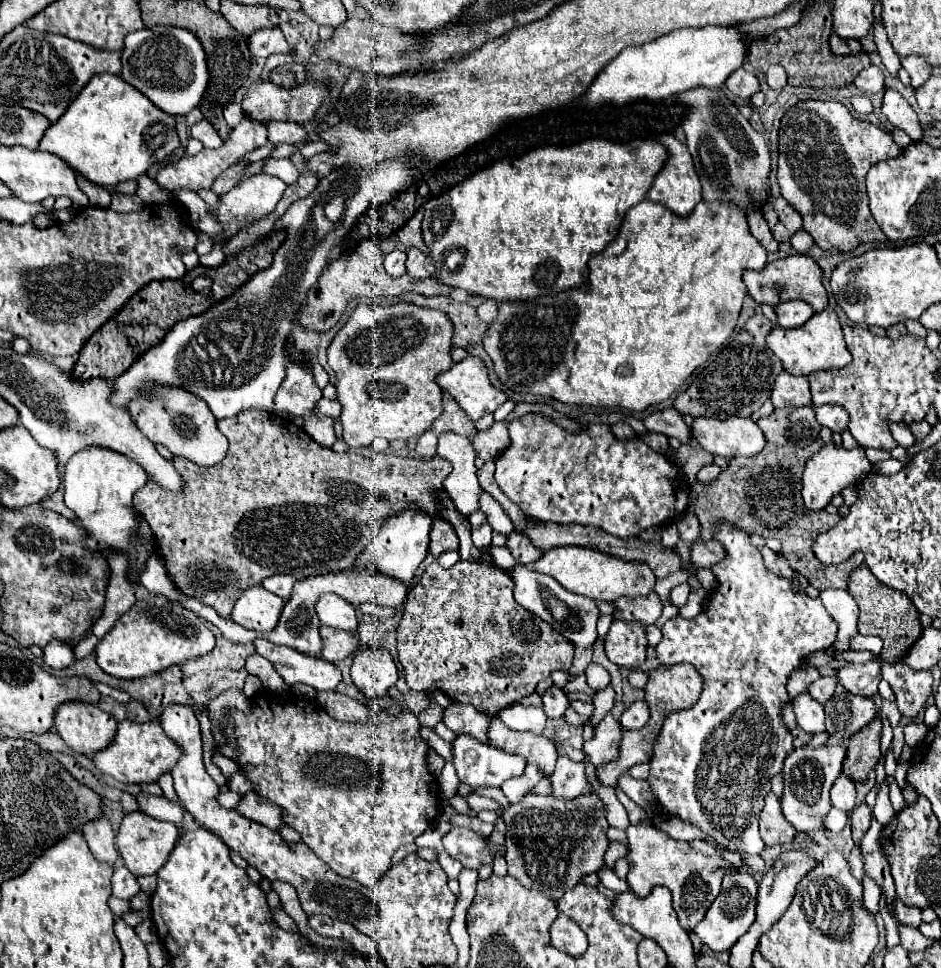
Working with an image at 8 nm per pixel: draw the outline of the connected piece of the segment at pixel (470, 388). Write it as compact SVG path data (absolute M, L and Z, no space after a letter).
M468 355L464 361L454 363L452 369L444 371L438 381L474 421L484 413L494 413L508 401L508 395L490 383L488 369L480 357Z

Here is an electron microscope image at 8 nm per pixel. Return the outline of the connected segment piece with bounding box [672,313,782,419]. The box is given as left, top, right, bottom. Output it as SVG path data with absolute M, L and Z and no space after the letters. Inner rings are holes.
M756 313L754 317L750 317L746 321L746 325L742 327L742 331L724 345L724 349L720 349L716 355L712 355L708 359L708 363L704 363L698 371L700 375L694 377L692 385L680 393L676 399L674 399L674 409L680 413L680 415L692 415L694 419L696 417L716 417L716 419L728 419L732 415L736 417L750 417L754 411L758 411L762 407L762 403L766 399L770 399L770 393L772 393L772 387L774 387L774 381L778 377L778 373L782 371L782 363L780 359L768 349L766 345L766 337L770 335L770 331L774 329L774 323L770 319L766 319L762 313Z

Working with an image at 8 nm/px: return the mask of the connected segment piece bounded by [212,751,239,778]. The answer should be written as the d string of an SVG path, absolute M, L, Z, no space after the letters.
M216 751L213 752L212 761L220 767L220 770L226 778L230 778L239 769L231 758L227 758Z

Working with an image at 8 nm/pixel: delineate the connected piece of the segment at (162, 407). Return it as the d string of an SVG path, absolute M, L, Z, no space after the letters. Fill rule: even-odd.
M164 389L164 391L152 391L152 395L136 399L130 407L130 415L138 429L156 445L164 445L170 453L182 455L194 463L200 465L216 465L224 459L228 451L226 437L218 431L216 419L210 411L210 407L194 397L192 393L186 393L182 389Z

